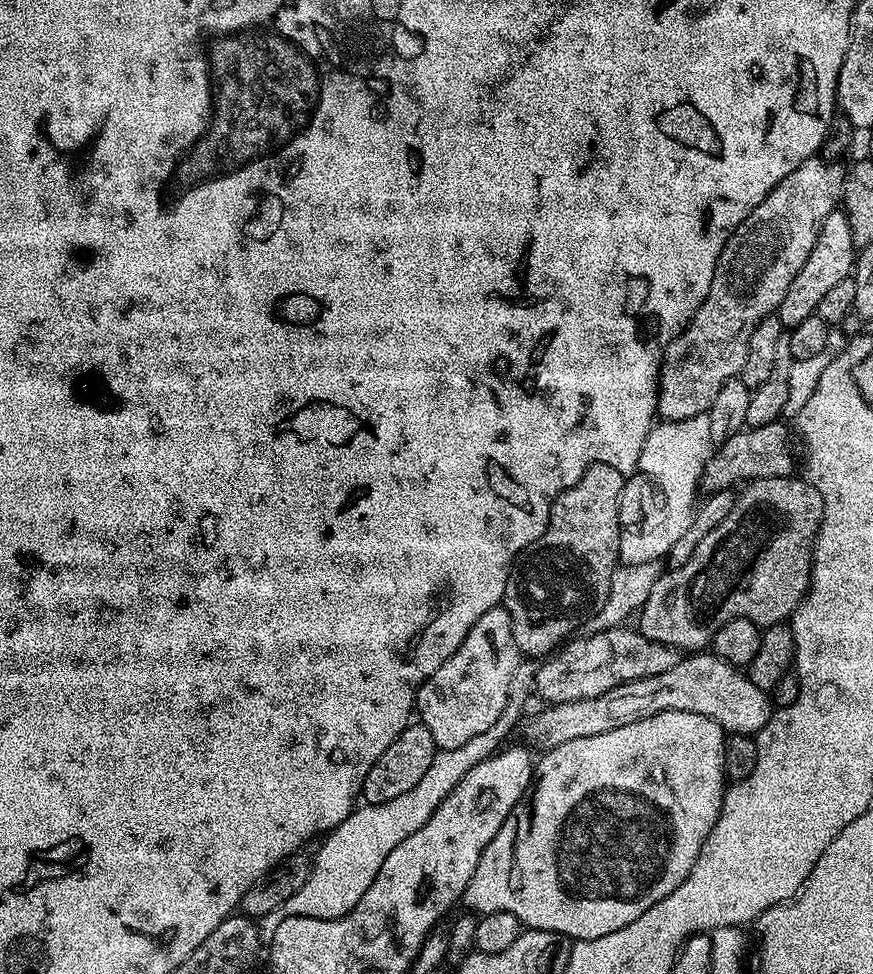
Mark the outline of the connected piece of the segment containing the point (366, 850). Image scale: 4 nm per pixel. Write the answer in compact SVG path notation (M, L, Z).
M521 663L515 678L512 679L506 706L498 722L490 726L486 734L478 734L478 738L470 738L466 746L458 746L454 750L439 749L434 762L430 762L425 776L411 790L406 790L406 794L401 794L399 798L393 798L390 802L357 807L340 825L327 833L319 841L320 849L315 849L310 878L306 878L306 886L302 886L298 894L290 897L280 907L279 912L271 912L266 918L267 923L275 926L290 916L336 920L354 910L354 906L358 906L358 898L362 898L362 894L370 890L370 882L378 878L378 870L382 870L386 854L390 854L394 846L406 842L406 838L410 838L414 830L422 830L430 814L434 814L434 810L442 806L450 790L454 790L454 786L458 786L458 782L462 782L465 774L474 766L478 766L478 762L493 755L507 741L504 739L515 728L516 723L517 726L521 723L525 715L524 707L528 704L528 695L531 697L534 692L534 668L528 664L531 663Z

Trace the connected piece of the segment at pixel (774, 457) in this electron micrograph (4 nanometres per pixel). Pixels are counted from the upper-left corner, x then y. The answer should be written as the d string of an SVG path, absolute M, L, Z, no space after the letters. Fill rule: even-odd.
M784 422L763 424L757 428L745 427L743 430L735 432L733 436L729 436L713 451L701 474L699 487L705 493L720 494L726 490L723 488L732 488L739 480L751 482L779 476L791 476L798 468L798 456L797 453L796 456L792 453L792 442L794 444L789 425L787 428Z

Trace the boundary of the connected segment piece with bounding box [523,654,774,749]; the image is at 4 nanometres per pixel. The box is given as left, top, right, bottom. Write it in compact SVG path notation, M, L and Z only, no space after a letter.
M688 654L677 662L666 674L654 674L650 678L638 678L634 682L626 682L606 694L598 694L598 698L582 698L578 702L562 702L541 707L537 716L529 715L523 725L524 736L536 744L544 744L545 749L562 746L562 742L574 742L574 738L594 738L594 734L606 734L610 730L618 730L618 726L630 726L630 722L642 722L642 718L650 718L654 714L662 714L666 710L689 712L690 714L706 714L725 733L737 736L752 736L760 732L771 718L774 705L769 693L758 690L754 682L741 669L735 668L714 654Z

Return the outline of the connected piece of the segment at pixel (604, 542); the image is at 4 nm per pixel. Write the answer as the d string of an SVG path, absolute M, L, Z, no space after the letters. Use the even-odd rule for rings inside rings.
M591 464L582 474L582 478L578 478L578 482L574 482L574 486L567 488L554 501L550 510L548 525L537 535L535 542L517 556L514 567L508 573L508 581L506 582L502 606L510 614L510 626L514 630L514 642L518 645L521 653L525 657L540 656L539 658L544 658L549 654L555 653L577 631L575 628L579 624L581 627L581 625L589 620L607 602L608 595L610 594L610 578L612 577L613 570L618 567L619 561L618 538L620 537L620 515L618 514L618 506L620 505L620 495L624 489L625 479L622 474L618 474L618 470L614 470L614 466Z

